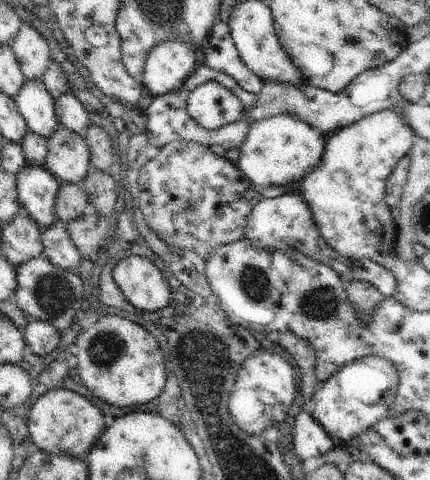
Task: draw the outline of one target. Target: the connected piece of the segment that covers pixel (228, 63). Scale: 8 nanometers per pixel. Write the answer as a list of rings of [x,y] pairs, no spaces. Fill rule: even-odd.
[[[218,20],[211,29],[208,39],[209,41],[203,47],[204,65],[233,77],[249,93],[256,94],[263,89],[263,80],[241,61],[228,23]]]

